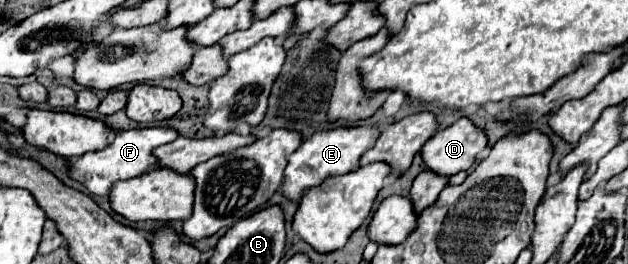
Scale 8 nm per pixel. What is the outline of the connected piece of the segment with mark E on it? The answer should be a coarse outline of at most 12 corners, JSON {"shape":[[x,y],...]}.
{"shape":[[377,127],[317,131],[289,157],[279,191],[299,203],[355,171]]}

